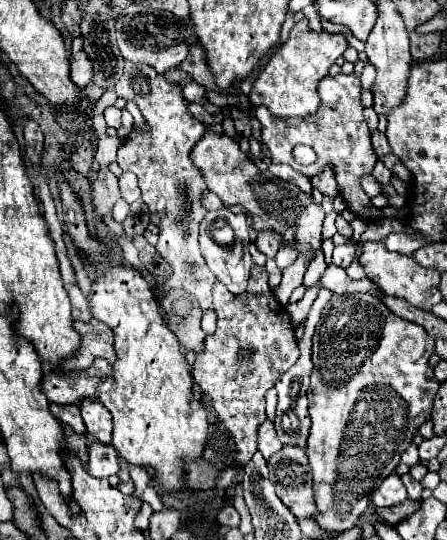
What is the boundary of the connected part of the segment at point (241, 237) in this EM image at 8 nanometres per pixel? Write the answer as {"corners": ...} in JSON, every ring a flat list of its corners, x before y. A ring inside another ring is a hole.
{"corners":[[227,206,221,210,213,210,209,212,203,222,201,222,201,230,199,230,199,244,201,244,201,252,207,260,207,266,211,268,211,272,215,274,215,278,227,286,227,290,231,294,243,294,243,290,247,290,247,280,251,274,251,254,249,254,249,224,247,224,247,216,245,214,233,214],[223,224,229,224,235,232,235,242,233,246,221,246,215,238,213,238,213,230,223,228]]}

